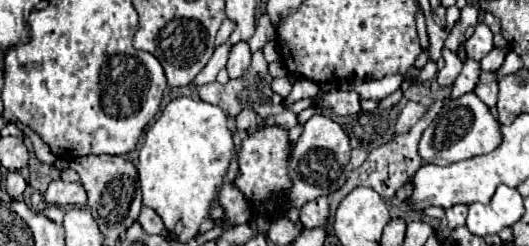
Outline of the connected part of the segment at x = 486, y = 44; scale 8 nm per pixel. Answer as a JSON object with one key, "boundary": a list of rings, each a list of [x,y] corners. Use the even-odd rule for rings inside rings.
{"boundary":[[[481,22],[481,24],[475,26],[475,34],[465,42],[467,58],[481,60],[481,58],[487,56],[491,50],[493,50],[493,32]]]}

